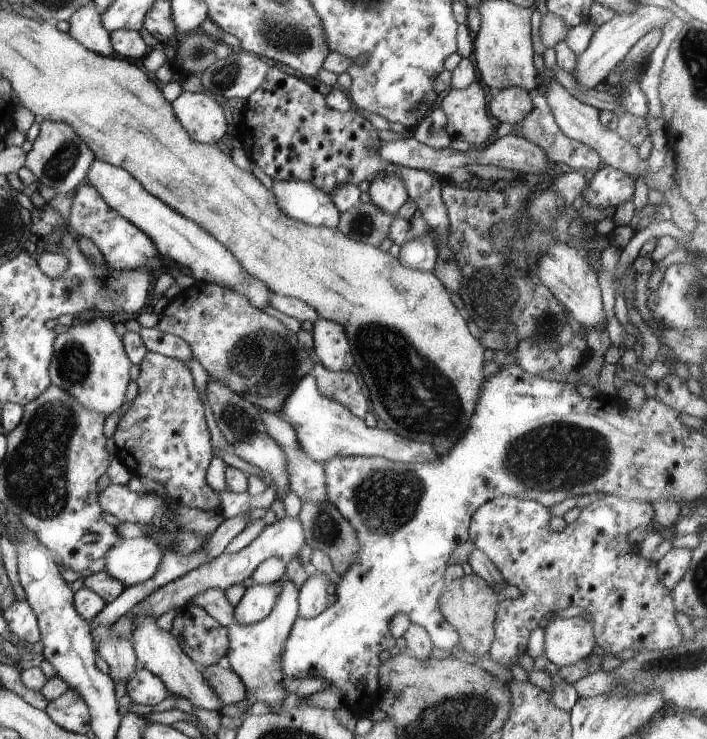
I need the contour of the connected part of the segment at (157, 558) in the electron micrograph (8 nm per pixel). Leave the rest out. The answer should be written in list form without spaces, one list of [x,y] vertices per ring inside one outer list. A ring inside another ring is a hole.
[[[144,537],[121,539],[105,555],[106,571],[125,587],[152,578],[166,550]]]

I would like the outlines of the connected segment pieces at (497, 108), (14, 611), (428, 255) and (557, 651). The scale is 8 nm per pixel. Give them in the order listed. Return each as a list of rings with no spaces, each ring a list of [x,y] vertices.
[[[504,87],[493,91],[488,110],[494,119],[501,123],[517,125],[522,122],[533,109],[533,92],[520,87]]]
[[[14,600],[10,606],[7,606],[2,611],[2,616],[4,616],[5,620],[8,623],[8,630],[21,640],[22,643],[27,643],[30,645],[36,644],[39,640],[41,640],[41,634],[39,631],[39,626],[37,623],[36,615],[34,611],[31,609],[29,602],[25,600]]]
[[[430,235],[416,237],[400,245],[397,259],[402,266],[432,271],[437,263],[437,250]]]
[[[556,615],[549,620],[549,623],[544,628],[545,647],[543,653],[557,667],[565,667],[576,661],[581,661],[584,657],[589,657],[590,653],[599,651],[593,629],[593,623],[589,623],[584,616],[560,617]]]

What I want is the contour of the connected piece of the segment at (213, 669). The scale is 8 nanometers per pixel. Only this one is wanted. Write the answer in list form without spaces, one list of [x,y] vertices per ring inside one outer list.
[[[225,664],[209,666],[202,670],[201,673],[216,691],[218,698],[224,705],[233,705],[245,699],[246,691],[244,683]]]

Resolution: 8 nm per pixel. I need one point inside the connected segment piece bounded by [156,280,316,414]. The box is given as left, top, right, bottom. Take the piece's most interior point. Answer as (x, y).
(253, 353)

